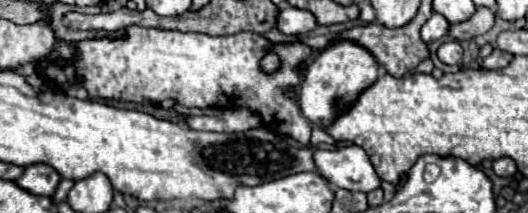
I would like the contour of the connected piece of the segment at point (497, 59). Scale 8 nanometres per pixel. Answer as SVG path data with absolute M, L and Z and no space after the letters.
M494 47L492 55L488 55L488 57L482 61L482 69L488 69L488 71L492 71L492 69L502 69L502 67L506 67L510 61L512 61L512 55L510 55L510 53L504 53L504 51L500 51L498 47Z

